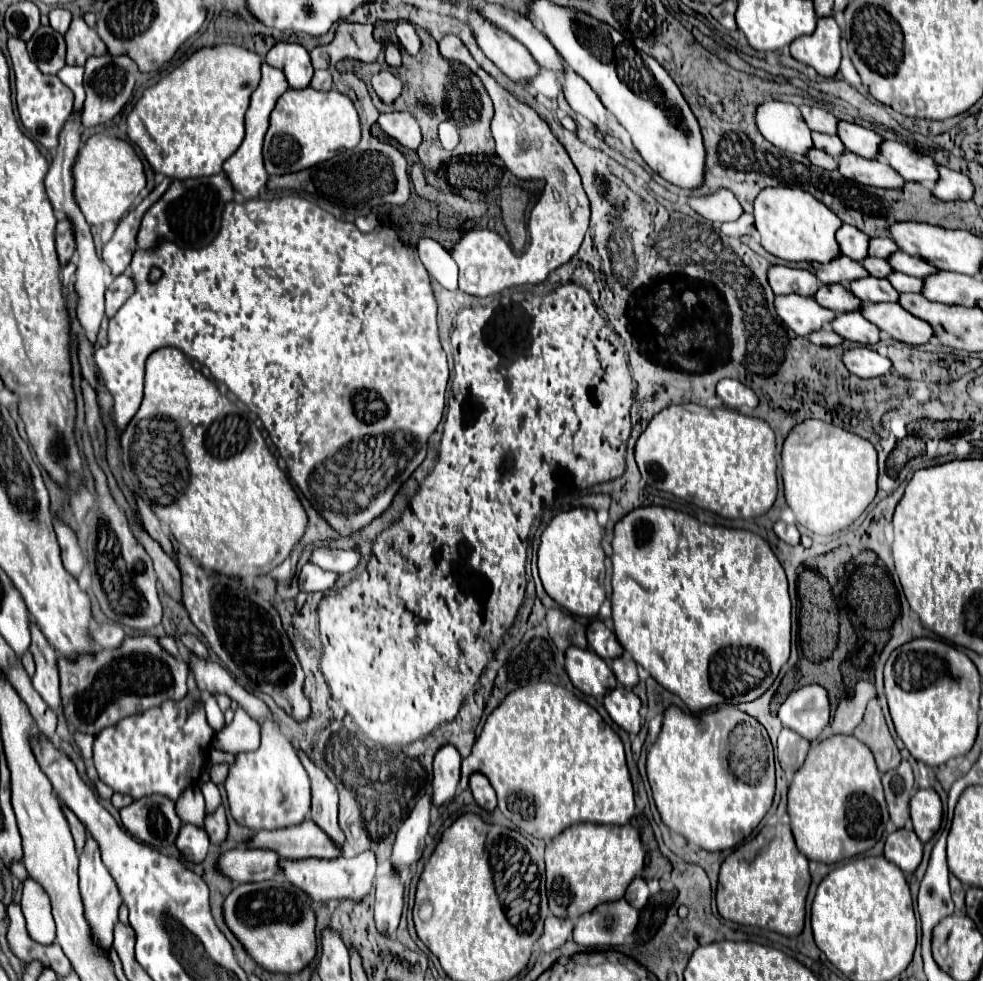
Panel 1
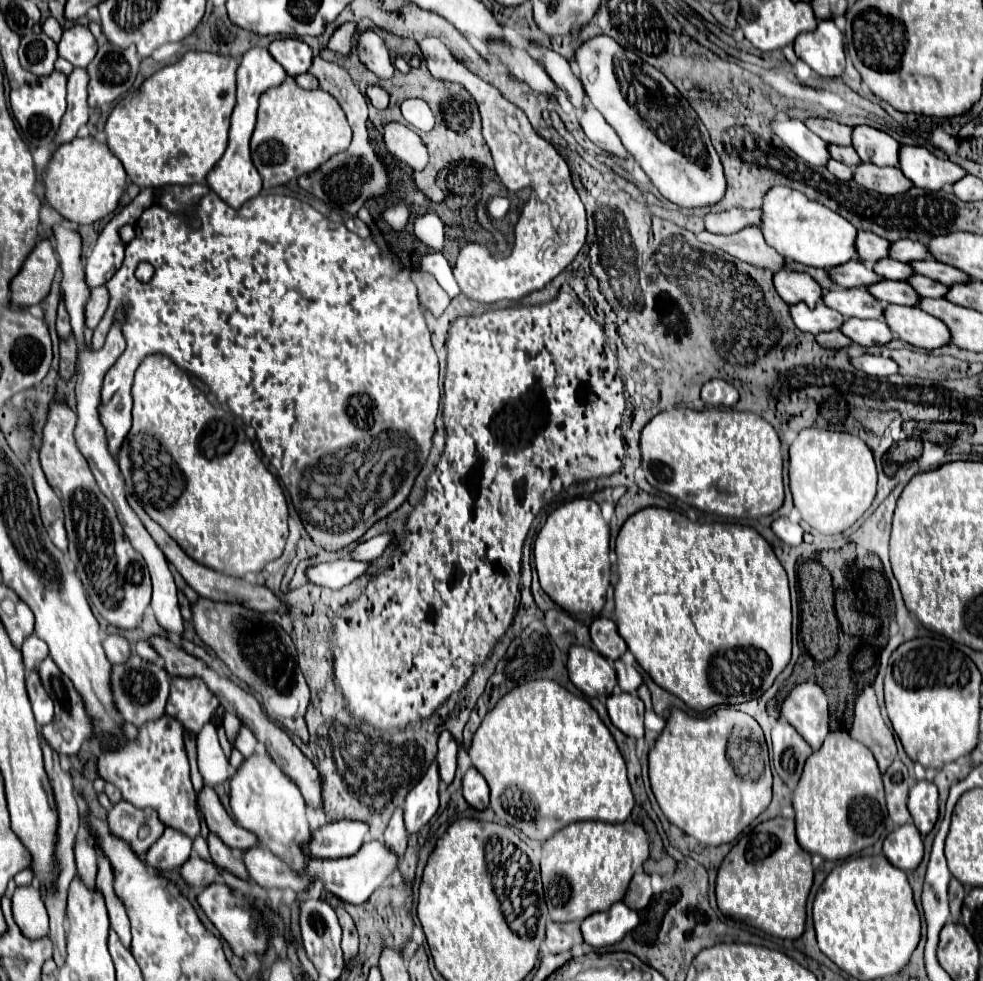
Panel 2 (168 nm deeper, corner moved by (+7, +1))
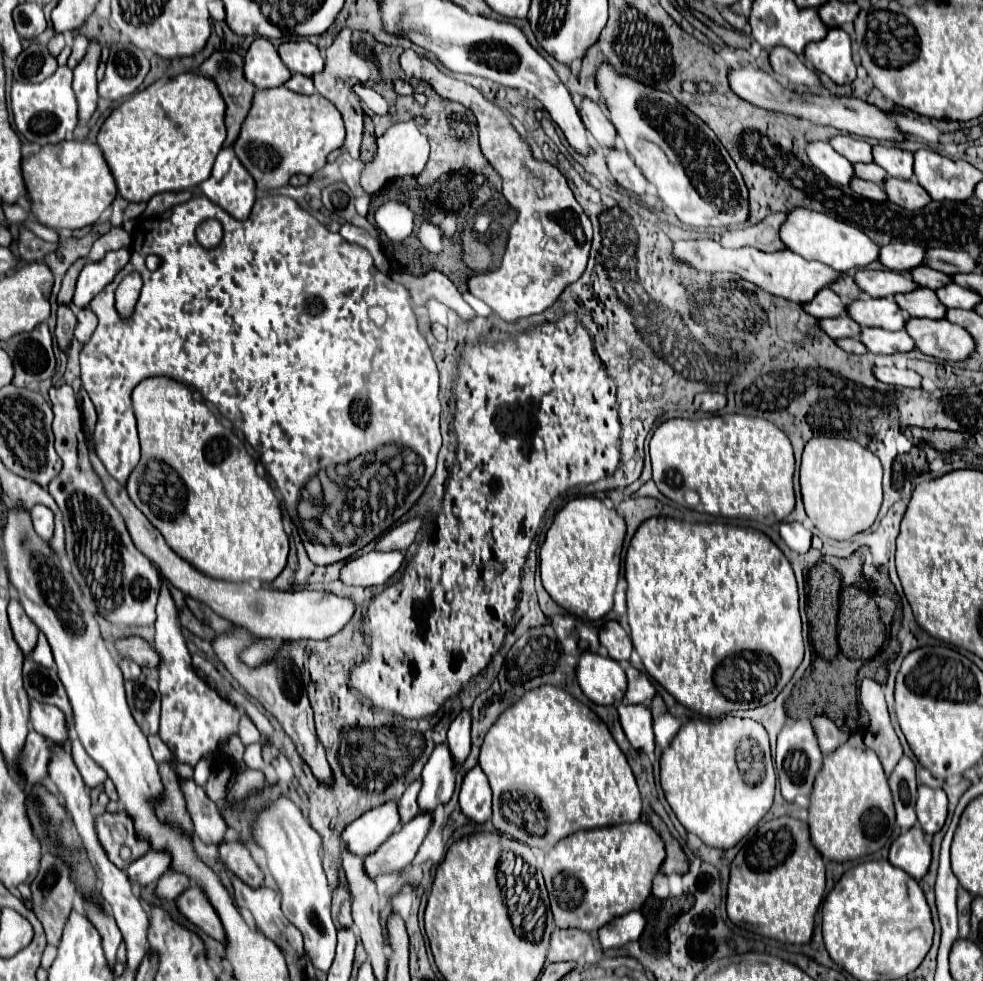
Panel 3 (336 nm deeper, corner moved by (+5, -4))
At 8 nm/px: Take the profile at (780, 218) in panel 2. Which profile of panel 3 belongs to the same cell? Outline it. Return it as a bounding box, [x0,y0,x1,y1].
[780,208,880,272]

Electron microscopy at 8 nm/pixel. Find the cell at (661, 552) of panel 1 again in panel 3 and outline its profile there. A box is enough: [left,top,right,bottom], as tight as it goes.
[626,518,804,718]

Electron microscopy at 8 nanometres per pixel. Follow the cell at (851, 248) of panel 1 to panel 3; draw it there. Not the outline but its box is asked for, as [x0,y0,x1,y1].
[880,244,926,272]

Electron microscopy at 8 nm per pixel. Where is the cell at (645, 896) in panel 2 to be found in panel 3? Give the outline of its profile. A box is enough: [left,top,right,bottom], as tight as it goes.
[652,874,670,898]

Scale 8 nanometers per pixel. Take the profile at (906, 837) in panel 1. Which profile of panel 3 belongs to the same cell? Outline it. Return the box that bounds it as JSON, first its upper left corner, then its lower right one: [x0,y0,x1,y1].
[890,826,932,880]

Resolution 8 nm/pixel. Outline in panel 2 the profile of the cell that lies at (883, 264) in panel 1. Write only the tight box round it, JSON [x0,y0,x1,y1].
[874,259,912,281]

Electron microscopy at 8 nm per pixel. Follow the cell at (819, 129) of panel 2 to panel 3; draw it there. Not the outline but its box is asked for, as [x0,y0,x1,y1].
[830,134,874,164]

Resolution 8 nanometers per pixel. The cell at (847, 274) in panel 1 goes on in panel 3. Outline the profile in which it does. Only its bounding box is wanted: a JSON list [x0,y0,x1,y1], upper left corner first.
[854,268,920,298]

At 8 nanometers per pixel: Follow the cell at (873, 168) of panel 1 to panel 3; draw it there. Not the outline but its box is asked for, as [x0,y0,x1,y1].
[884,178,930,210]

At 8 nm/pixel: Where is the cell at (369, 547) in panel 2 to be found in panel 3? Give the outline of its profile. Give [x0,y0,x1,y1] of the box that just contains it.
[376,516,422,552]

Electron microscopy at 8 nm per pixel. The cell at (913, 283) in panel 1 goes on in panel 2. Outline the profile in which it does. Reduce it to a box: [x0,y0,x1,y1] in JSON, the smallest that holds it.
[908,275,948,297]

